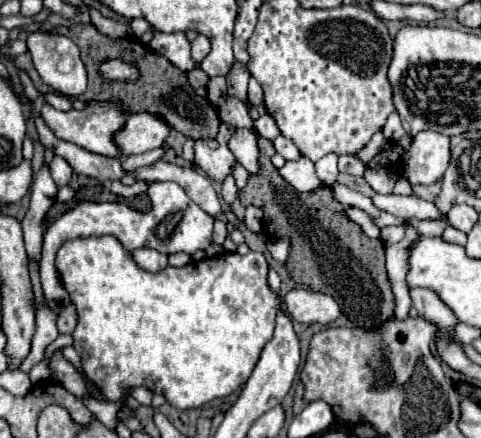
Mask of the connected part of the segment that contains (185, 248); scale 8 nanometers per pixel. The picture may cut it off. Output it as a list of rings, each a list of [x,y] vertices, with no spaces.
[[[147,182],[147,194],[151,198],[151,210],[149,212],[137,212],[121,202],[81,202],[67,214],[63,214],[59,220],[55,220],[43,238],[43,258],[39,264],[41,272],[41,284],[43,294],[49,302],[49,306],[59,312],[63,306],[69,304],[69,296],[65,288],[57,280],[55,270],[55,254],[59,246],[71,238],[87,238],[87,236],[115,236],[125,250],[137,250],[137,248],[155,248],[161,254],[195,254],[197,250],[207,250],[211,244],[211,232],[213,232],[213,216],[209,216],[205,210],[201,210],[191,198],[187,198],[185,190],[175,182]]]

